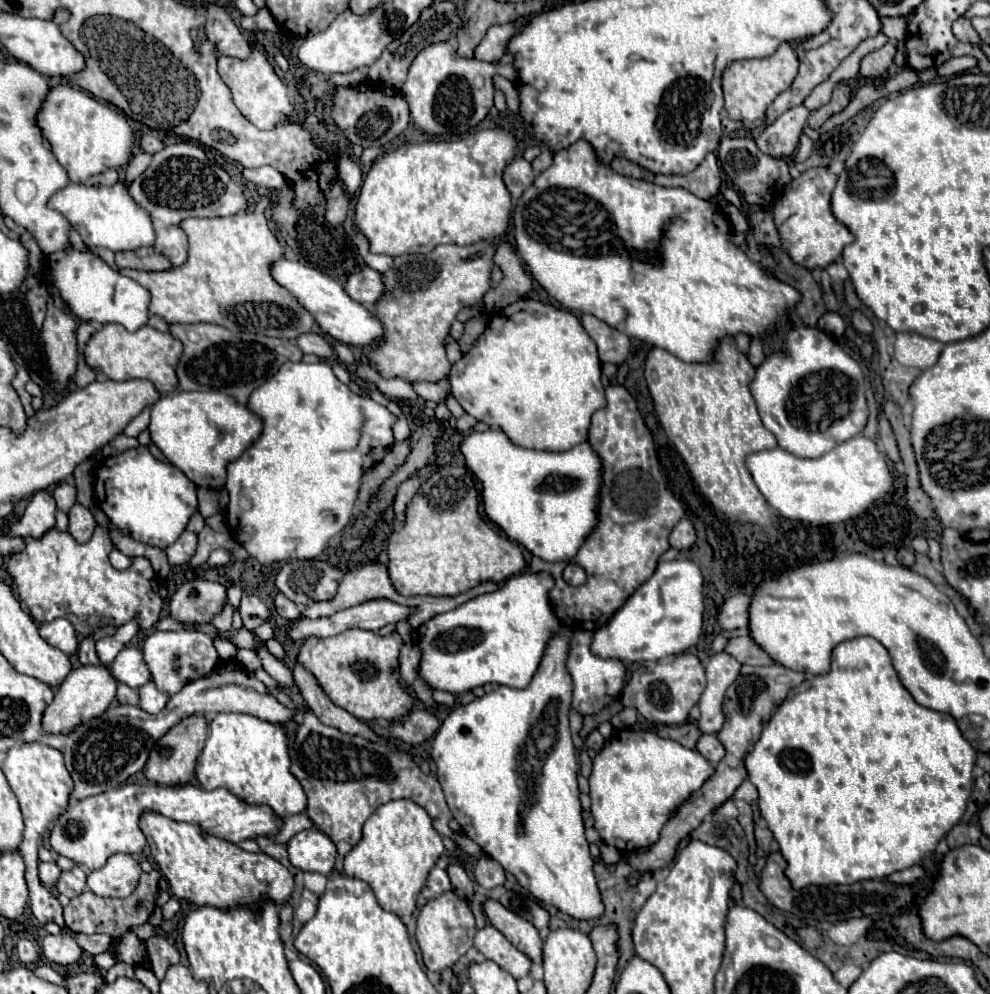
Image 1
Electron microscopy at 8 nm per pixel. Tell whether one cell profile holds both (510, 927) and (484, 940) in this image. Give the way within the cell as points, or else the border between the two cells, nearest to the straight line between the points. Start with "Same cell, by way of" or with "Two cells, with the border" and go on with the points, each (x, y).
Two cells, with the border (489, 923), (502, 932), (533, 963)

